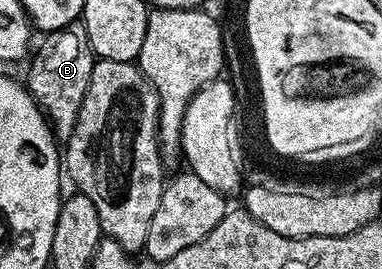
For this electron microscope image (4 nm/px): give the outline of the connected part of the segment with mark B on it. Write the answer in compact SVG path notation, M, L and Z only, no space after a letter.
M80 22L57 32L49 32L41 40L44 41L41 42L40 49L37 52L35 49L30 56L32 65L28 68L26 87L28 93L35 98L36 105L48 117L52 135L57 141L67 142L70 134L74 134L74 122L78 122L78 110L82 110L86 90L90 86L94 53L88 44L84 25Z

